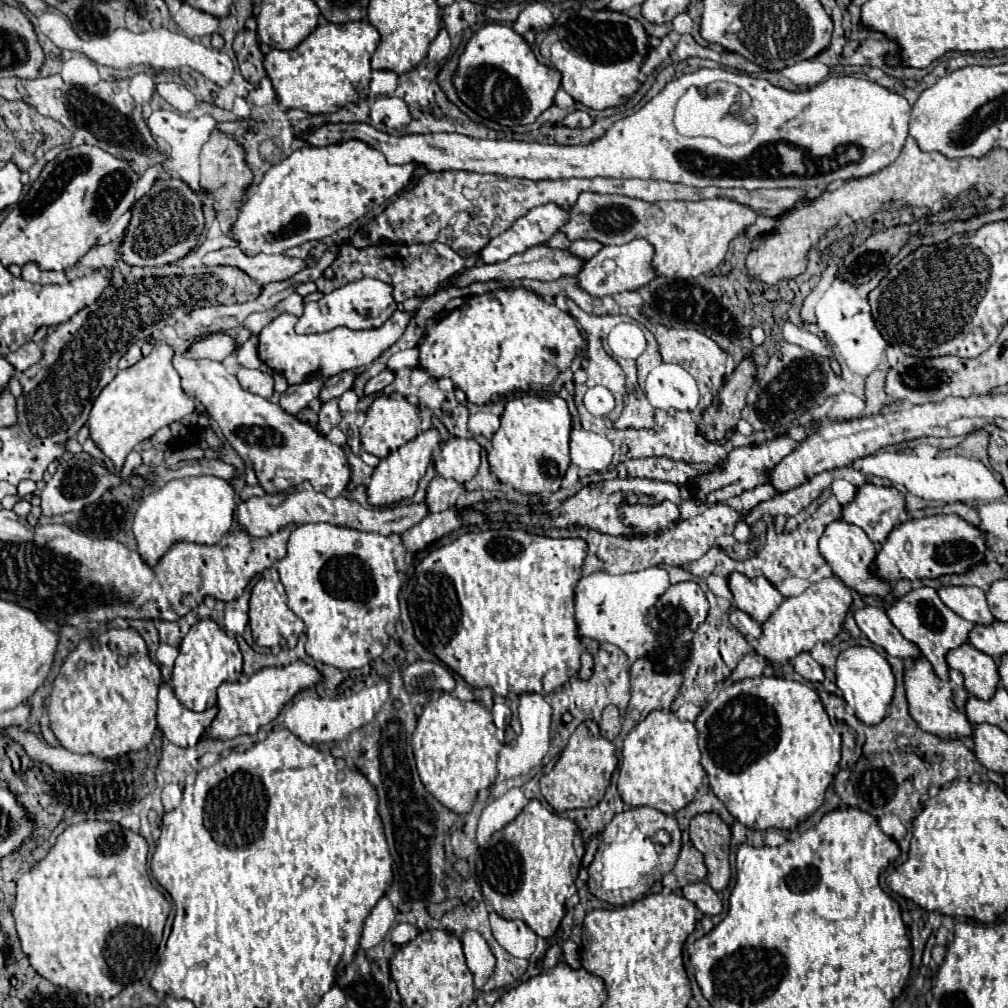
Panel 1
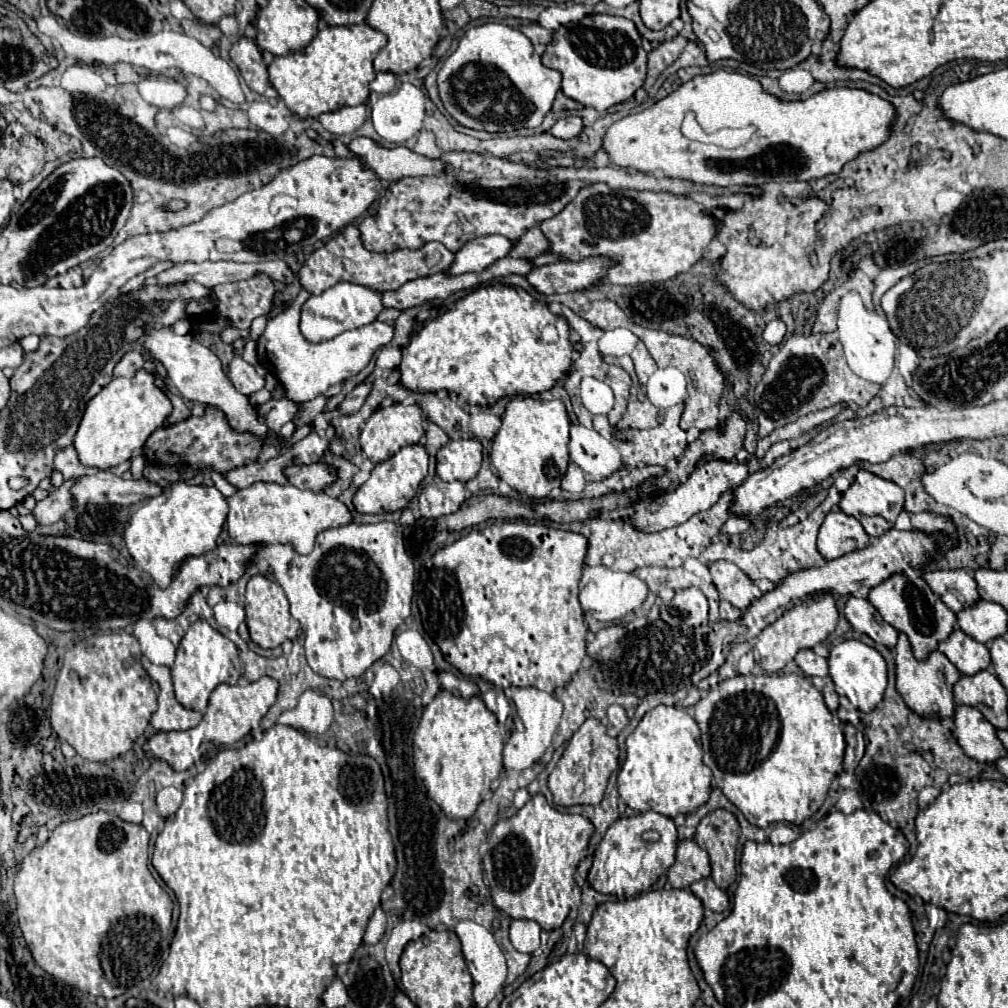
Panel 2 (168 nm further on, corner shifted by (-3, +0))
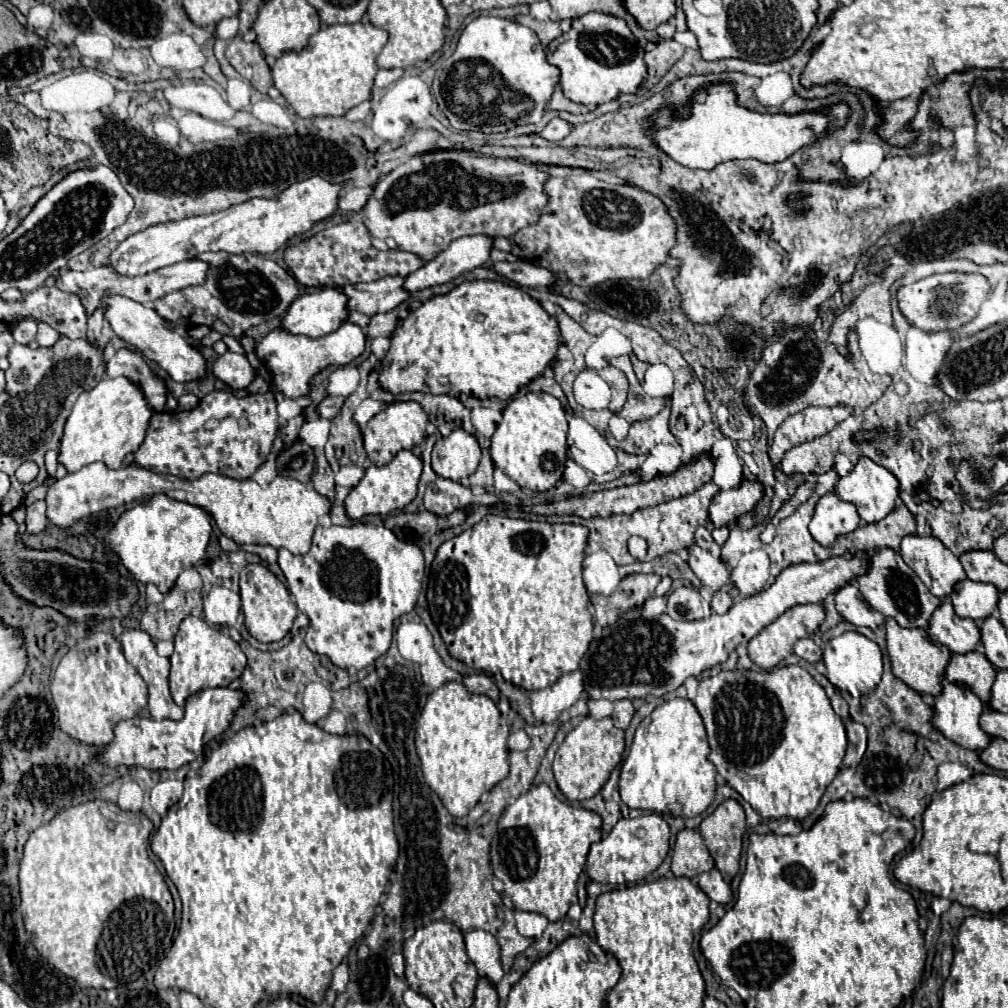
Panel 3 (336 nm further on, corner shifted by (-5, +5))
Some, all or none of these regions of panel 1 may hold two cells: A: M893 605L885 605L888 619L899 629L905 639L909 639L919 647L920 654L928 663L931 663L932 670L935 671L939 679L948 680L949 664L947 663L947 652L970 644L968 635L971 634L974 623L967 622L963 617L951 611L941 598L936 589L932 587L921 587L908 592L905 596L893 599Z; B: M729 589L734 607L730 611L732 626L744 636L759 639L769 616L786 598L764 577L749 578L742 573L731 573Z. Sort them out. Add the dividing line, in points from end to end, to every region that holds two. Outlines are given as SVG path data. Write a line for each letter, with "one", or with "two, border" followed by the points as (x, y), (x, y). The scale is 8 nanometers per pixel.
A: one
B: two, border (734, 606), (737, 606), (761, 624)

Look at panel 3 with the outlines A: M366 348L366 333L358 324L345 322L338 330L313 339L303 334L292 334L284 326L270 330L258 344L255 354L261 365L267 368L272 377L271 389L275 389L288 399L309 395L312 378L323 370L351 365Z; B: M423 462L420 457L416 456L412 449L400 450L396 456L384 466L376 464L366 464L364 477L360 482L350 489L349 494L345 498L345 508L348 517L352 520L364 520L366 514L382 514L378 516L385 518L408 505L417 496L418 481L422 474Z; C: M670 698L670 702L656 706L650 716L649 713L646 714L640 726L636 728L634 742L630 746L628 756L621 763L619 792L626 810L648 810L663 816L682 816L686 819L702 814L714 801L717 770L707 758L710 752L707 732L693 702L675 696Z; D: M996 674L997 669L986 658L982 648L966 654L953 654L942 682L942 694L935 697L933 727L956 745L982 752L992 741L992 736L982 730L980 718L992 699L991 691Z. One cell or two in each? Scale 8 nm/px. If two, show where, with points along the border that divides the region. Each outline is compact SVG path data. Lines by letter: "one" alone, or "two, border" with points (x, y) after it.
A: one
B: one
C: one
D: two, border (944, 679), (967, 687), (986, 706)

